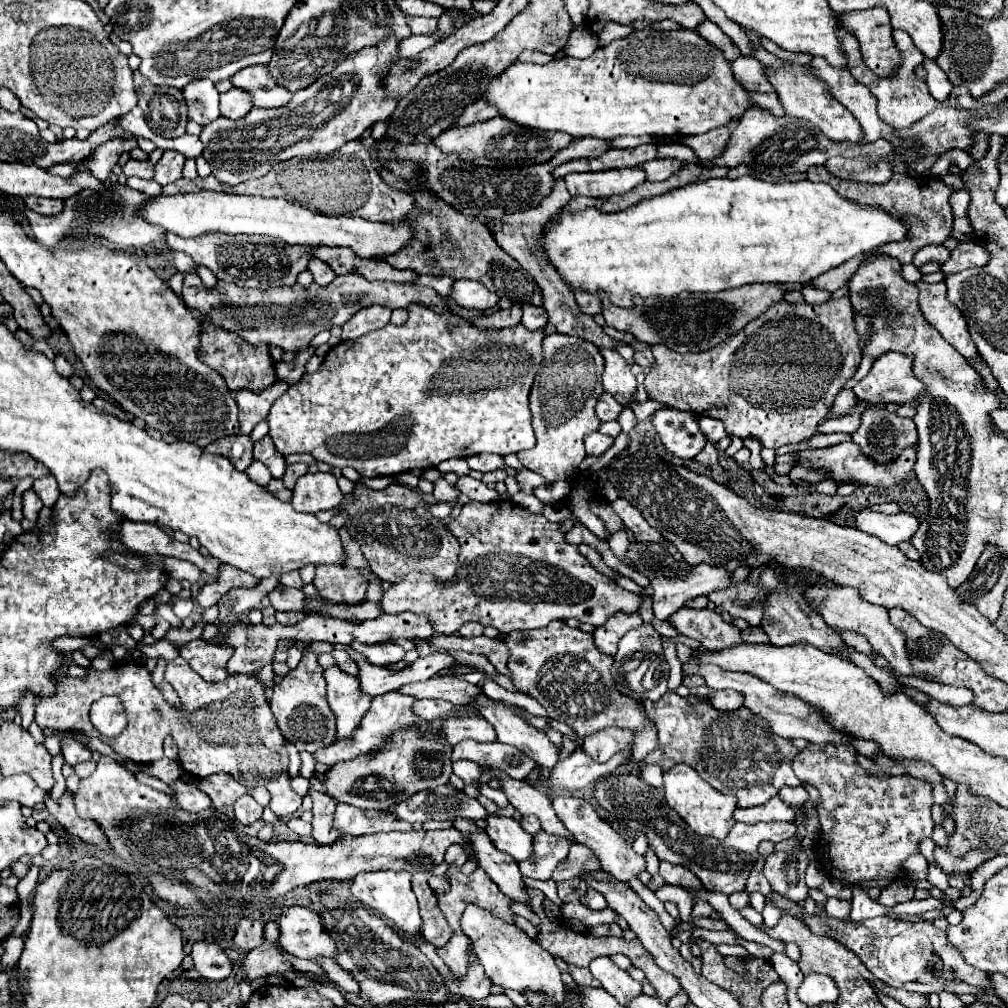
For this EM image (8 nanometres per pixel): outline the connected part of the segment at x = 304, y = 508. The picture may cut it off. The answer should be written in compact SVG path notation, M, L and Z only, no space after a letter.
M314 472L298 478L294 486L292 506L298 512L316 514L320 510L330 510L342 502L342 492L336 484L336 476L330 472Z

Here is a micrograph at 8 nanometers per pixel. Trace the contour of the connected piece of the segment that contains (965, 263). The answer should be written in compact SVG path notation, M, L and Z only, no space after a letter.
M960 242L954 250L952 256L944 262L942 272L944 274L956 274L960 270L966 268L974 268L974 266L984 266L988 262L988 252L974 242Z

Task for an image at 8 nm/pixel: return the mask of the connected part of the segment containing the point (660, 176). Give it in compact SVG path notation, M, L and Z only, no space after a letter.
M656 158L652 162L644 162L640 168L646 172L646 180L662 182L662 180L666 180L668 176L672 176L674 172L678 172L684 166L686 164L676 160L676 158Z

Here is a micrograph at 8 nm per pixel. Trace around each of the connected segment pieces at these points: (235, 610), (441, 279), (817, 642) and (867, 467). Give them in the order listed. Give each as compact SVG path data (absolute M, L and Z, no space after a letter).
M268 578L268 582L260 582L250 590L232 588L220 602L218 602L218 624L234 624L240 614L260 608L262 598L278 586L278 578Z
M420 276L420 282L416 282L416 284L430 286L432 290L436 290L436 292L442 294L444 298L448 298L448 294L452 292L454 278L450 278L450 276Z
M794 586L792 592L786 592L786 590L776 590L776 592L772 592L772 594L770 594L770 600L768 600L768 604L766 604L764 618L762 618L762 624L760 624L760 626L764 628L764 632L768 634L768 638L770 638L770 642L772 642L774 646L790 646L790 644L802 642L802 644L812 644L812 646L820 648L822 652L838 654L840 658L846 658L846 660L854 662L856 666L860 666L862 670L866 670L866 674L872 676L872 678L880 684L880 688L884 690L884 694L896 694L896 692L900 692L900 690L904 688L904 686L894 678L894 674L892 674L890 670L876 666L868 654L862 654L862 652L858 652L856 648L846 646L844 640L842 640L834 630L830 630L830 628L826 626L826 622L822 620L822 616L816 614L816 612L810 608L810 604L808 604L808 602L804 600L804 596L800 594L800 586Z
M842 442L840 446L830 446L828 450L806 450L806 452L798 452L798 456L804 460L804 466L810 468L824 468L830 470L832 480L834 482L858 482L858 484L870 484L870 486L892 486L898 484L900 480L910 478L910 470L914 468L914 458L916 458L916 448L906 450L904 454L900 454L900 458L896 458L896 462L890 462L888 466L880 466L878 462L868 462L868 458L864 458L864 454L860 454L858 446L854 442Z

